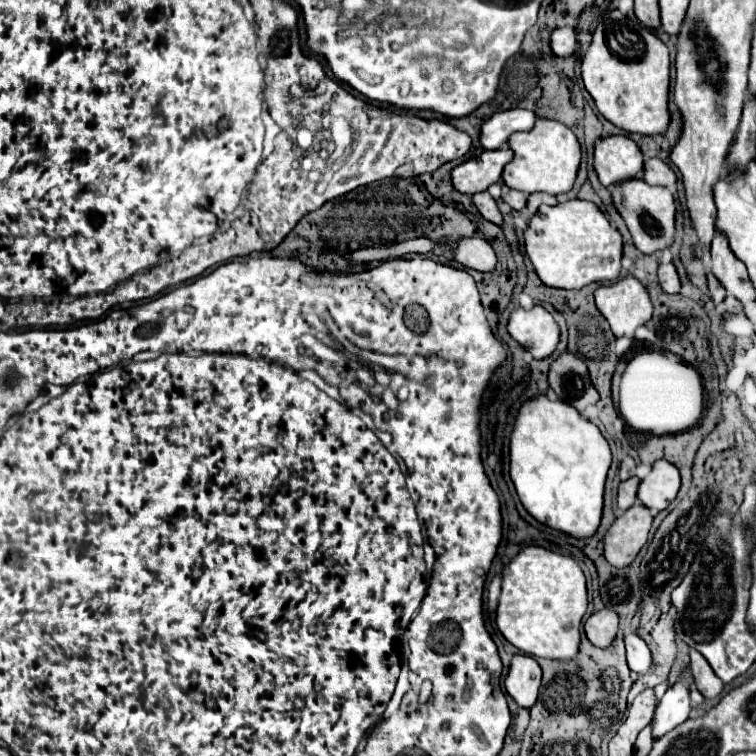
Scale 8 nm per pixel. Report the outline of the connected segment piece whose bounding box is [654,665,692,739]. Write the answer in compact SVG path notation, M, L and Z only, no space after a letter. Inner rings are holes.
M686 665L674 685L668 685L656 715L654 715L654 739L662 737L664 733L672 731L676 725L688 719L692 705L690 705L690 683L692 683L692 669Z

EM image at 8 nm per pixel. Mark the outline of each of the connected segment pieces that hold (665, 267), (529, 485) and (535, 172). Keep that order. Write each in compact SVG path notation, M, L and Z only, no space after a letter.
M662 263L658 269L658 279L666 293L680 293L680 277L674 263Z
M546 395L526 401L516 417L514 431L510 437L510 477L524 509L540 523L568 533L576 539L590 539L602 521L604 507L604 485L612 463L608 441L600 429L584 419L574 407L562 401L552 401Z
M538 119L532 131L514 133L510 135L508 143L514 149L514 159L504 167L502 179L510 189L522 191L526 195L536 191L560 195L574 187L582 161L582 149L576 135L566 125L550 119Z

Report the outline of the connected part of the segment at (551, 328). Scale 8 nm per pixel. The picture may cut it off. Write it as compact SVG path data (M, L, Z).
M534 305L532 309L518 307L510 315L508 333L530 351L534 359L550 357L560 341L560 327L542 305Z

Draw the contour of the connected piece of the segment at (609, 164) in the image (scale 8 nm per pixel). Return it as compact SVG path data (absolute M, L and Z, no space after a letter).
M614 135L596 141L594 169L604 187L638 179L644 169L644 155L640 147L626 135Z

